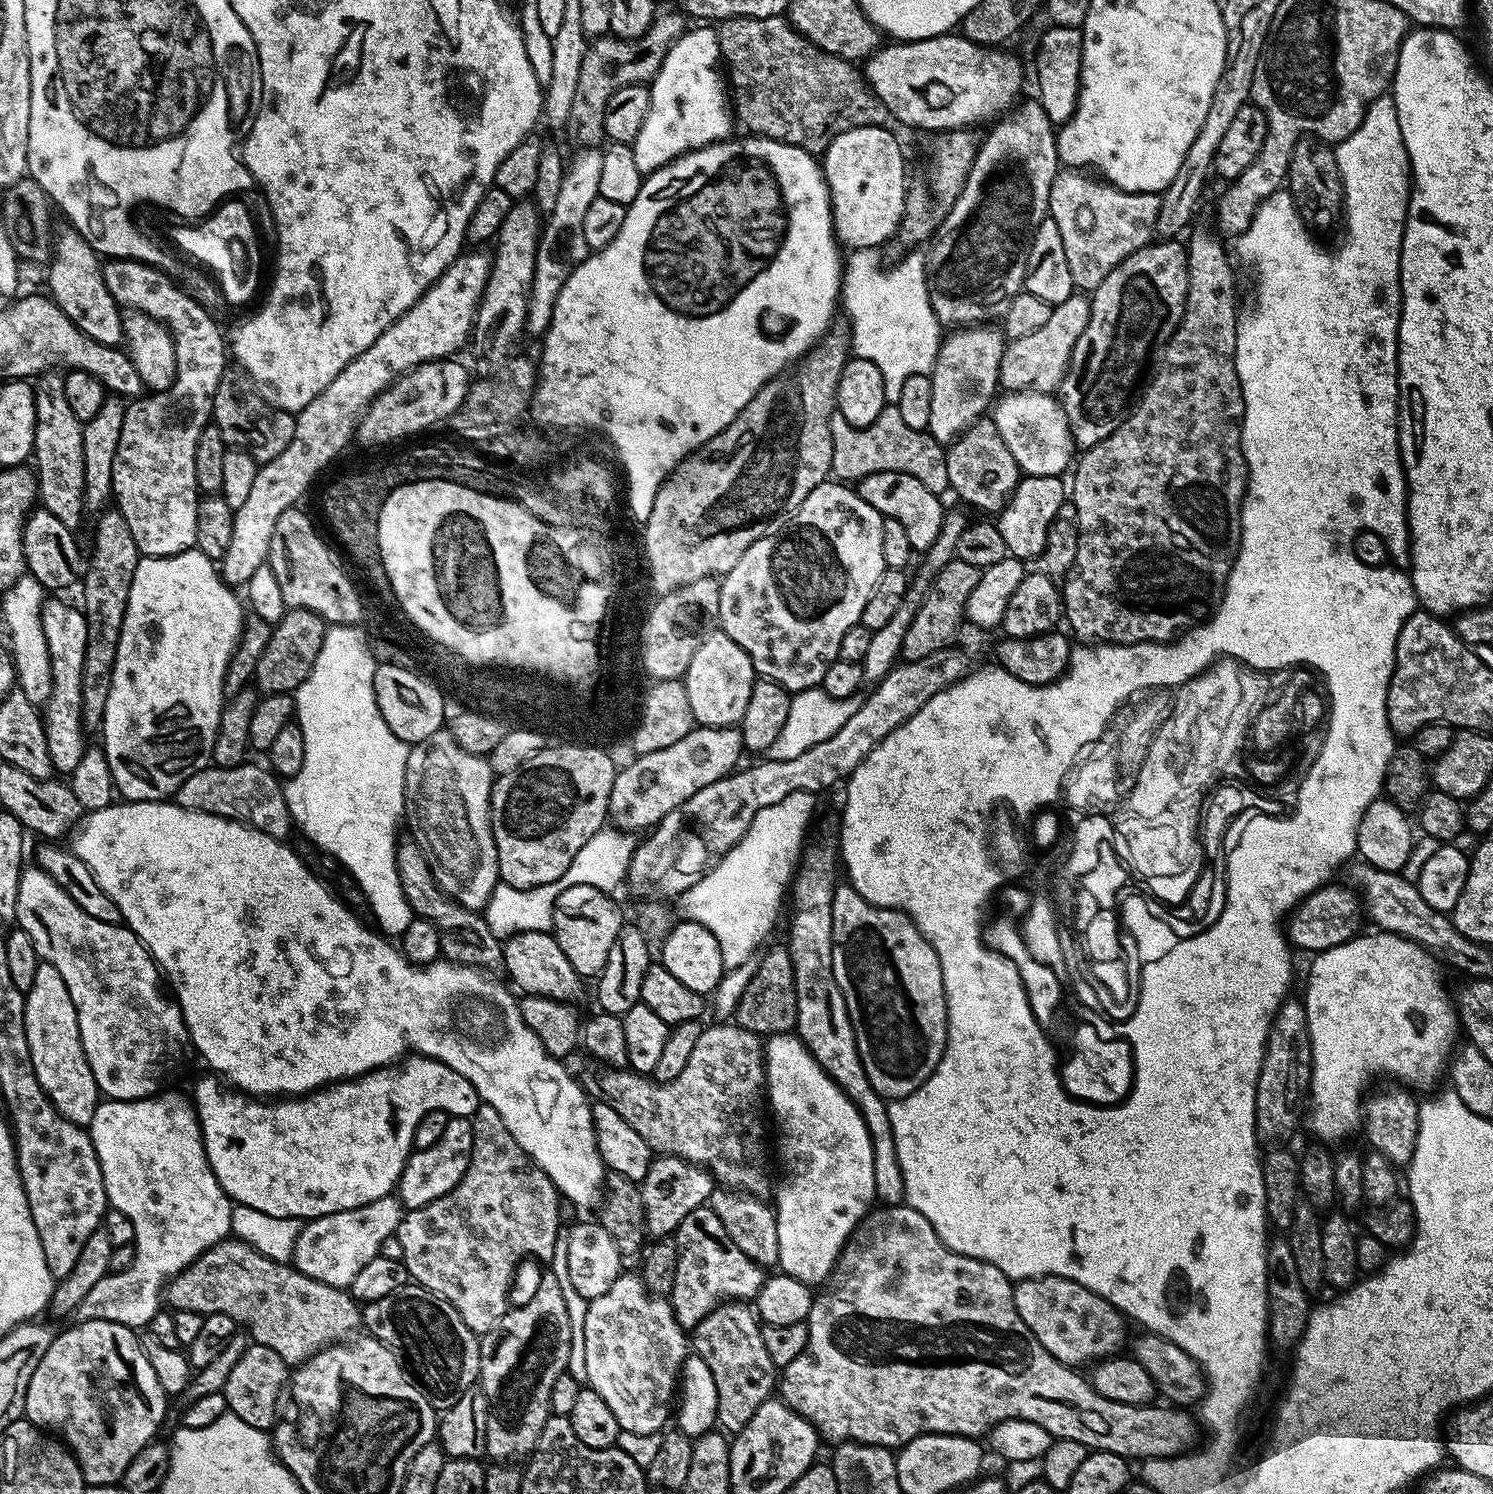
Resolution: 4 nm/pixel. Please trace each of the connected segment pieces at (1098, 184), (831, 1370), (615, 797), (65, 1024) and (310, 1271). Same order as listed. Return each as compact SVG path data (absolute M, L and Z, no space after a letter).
M1060 170L1054 178L1050 194L1053 198L1065 196L1062 208L1071 212L1060 223L1062 230L1062 252L1066 254L1066 263L1070 266L1070 278L1073 289L1081 293L1091 293L1093 288L1104 281L1106 274L1114 270L1130 254L1153 239L1152 230L1157 227L1161 197L1154 192L1123 192L1103 178L1097 178L1084 170Z
M901 1202L899 1204L889 1204L887 1206L876 1206L869 1211L868 1215L856 1225L856 1229L848 1236L848 1241L844 1243L844 1249L840 1252L840 1256L836 1260L835 1269L827 1281L826 1289L828 1293L825 1296L817 1295L812 1301L811 1308L808 1312L806 1323L808 1325L808 1341L806 1346L802 1350L802 1354L798 1354L798 1358L794 1358L794 1362L790 1362L786 1367L782 1369L778 1376L778 1388L779 1391L784 1392L812 1392L812 1404L813 1408L806 1412L806 1415L813 1424L816 1425L819 1435L823 1437L825 1441L836 1440L835 1442L855 1442L858 1444L876 1444L880 1448L888 1448L896 1444L895 1446L903 1446L908 1444L915 1436L923 1436L925 1434L935 1434L937 1436L967 1436L969 1438L980 1438L980 1435L987 1433L995 1424L1000 1423L1001 1420L1026 1420L1026 1390L1028 1390L1028 1420L1032 1423L1037 1423L1042 1429L1049 1432L1049 1434L1056 1440L1073 1440L1074 1442L1080 1442L1085 1445L1088 1450L1095 1450L1097 1452L1106 1451L1110 1454L1116 1454L1127 1458L1129 1461L1143 1462L1149 1458L1163 1458L1166 1456L1179 1455L1180 1448L1178 1448L1182 1438L1178 1430L1178 1424L1184 1424L1188 1421L1193 1420L1194 1416L1190 1413L1191 1411L1181 1410L1176 1406L1164 1406L1168 1408L1154 1408L1155 1406L1149 1406L1148 1404L1138 1405L1127 1405L1126 1402L1111 1401L1110 1398L1104 1398L1102 1394L1098 1394L1095 1389L1092 1388L1091 1383L1087 1379L1084 1380L1079 1376L1075 1367L1058 1362L1056 1359L1049 1354L1049 1352L1042 1346L1042 1342L1038 1342L1038 1338L1034 1338L1034 1334L1026 1326L1026 1322L1022 1322L1022 1318L1018 1314L1018 1310L1014 1306L1014 1298L1012 1297L1012 1290L1014 1284L1013 1281L1009 1280L1006 1274L1002 1274L1002 1270L998 1270L998 1266L994 1266L990 1262L982 1262L978 1258L970 1258L969 1256L963 1256L958 1254L954 1250L945 1248L944 1244L938 1238L938 1234L930 1226L930 1222L926 1218L922 1218L922 1214L918 1214L918 1210L908 1207L907 1203Z
M693 727L692 732L686 734L686 738L678 738L674 746L636 756L633 764L625 768L623 765L617 771L608 799L608 820L616 823L615 827L620 830L651 829L696 791L731 773L740 764L740 752L744 751L744 735L739 727Z
M19 926L13 927L11 931L13 932L8 937L3 937L2 943L6 948L6 966L10 968L10 978L14 978L14 986L26 990L24 1027L30 1030L33 1037L49 1036L52 1039L29 1039L28 1049L30 1049L30 1062L34 1066L34 1074L42 1090L48 1095L48 1101L56 1108L58 1114L62 1114L62 1118L87 1126L94 1118L94 1110L102 1099L102 1093L94 1082L94 1074L82 1050L78 1014L74 1010L70 990L66 990L66 982L62 982L62 974L58 974L54 966L43 962L37 963L34 980L29 982L28 959L37 958L36 947Z
M392 1194L365 1201L362 1207L316 1217L312 1224L301 1229L297 1237L293 1249L295 1267L313 1279L347 1289L355 1275L381 1253L384 1244L395 1235L403 1217L404 1208Z

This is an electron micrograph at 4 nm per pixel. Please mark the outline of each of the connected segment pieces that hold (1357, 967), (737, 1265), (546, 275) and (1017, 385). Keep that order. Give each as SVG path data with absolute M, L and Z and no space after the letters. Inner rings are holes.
M1381 930L1373 931L1373 936L1363 936L1357 934L1344 944L1334 946L1325 952L1315 953L1311 957L1311 964L1308 968L1306 976L1306 986L1302 999L1304 1002L1304 1014L1307 1018L1308 1043L1311 1046L1311 1066L1312 1074L1309 1079L1308 1102L1311 1102L1310 1112L1306 1114L1306 1124L1314 1130L1314 1138L1322 1142L1326 1140L1338 1140L1348 1135L1356 1126L1359 1125L1361 1119L1362 1101L1366 1092L1364 1088L1376 1075L1386 1076L1392 1082L1399 1082L1401 1085L1407 1086L1409 1089L1428 1088L1436 1079L1445 1071L1446 1065L1450 1060L1450 1053L1454 1048L1456 1032L1458 1034L1458 1021L1456 1009L1453 1007L1453 1001L1450 999L1450 992L1444 989L1444 984L1440 981L1440 972L1436 969L1437 957L1431 951L1415 952L1415 956L1410 954L1410 944L1412 941L1404 939L1392 932Z
M701 1206L686 1214L674 1232L674 1239L678 1249L678 1259L676 1280L672 1283L670 1303L681 1328L695 1329L704 1317L709 1316L725 1302L748 1302L759 1295L760 1288L766 1279L765 1269L734 1246L734 1242L726 1234L722 1222L718 1222L718 1216L714 1214L712 1208Z
M599 147L580 148L577 156L567 161L558 202L552 213L546 216L542 224L540 245L536 251L536 269L532 279L532 289L528 292L527 335L543 337L552 321L552 312L556 308L558 298L566 286L568 276L590 254L584 231L582 218L586 218L586 209L594 198L600 195L599 179L601 177L604 152Z
M1074 294L1066 298L1066 302L1055 305L1043 326L1038 326L1034 334L1026 334L1025 338L1009 341L1000 358L997 381L1003 391L1010 392L1046 392L1061 387L1065 379L1068 364L1072 360L1072 351L1076 349L1082 330L1086 330L1088 319L1092 315L1089 297Z

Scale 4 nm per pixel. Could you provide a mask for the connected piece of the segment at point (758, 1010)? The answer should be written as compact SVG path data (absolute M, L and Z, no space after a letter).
M787 947L772 948L764 957L759 957L754 978L750 978L750 986L746 986L746 994L738 1002L734 1013L734 1023L742 1030L750 1031L758 1037L767 1038L788 1034L796 1026L796 968L791 965Z

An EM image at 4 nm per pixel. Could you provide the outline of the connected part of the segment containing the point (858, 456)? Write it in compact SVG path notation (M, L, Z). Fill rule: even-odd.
M886 406L875 422L865 428L850 426L839 414L833 415L830 427L833 477L859 482L870 474L901 472L918 478L918 482L931 492L944 494L944 491L949 491L945 449L927 431L910 430L910 426L902 422L902 414L895 406Z

